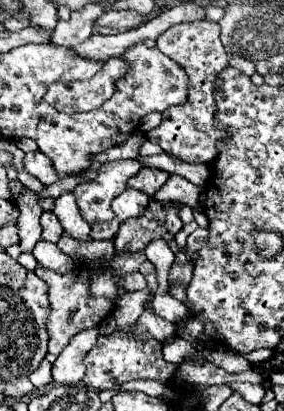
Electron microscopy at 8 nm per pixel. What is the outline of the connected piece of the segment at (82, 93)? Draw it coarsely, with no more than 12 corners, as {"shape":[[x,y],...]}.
{"shape":[[107,58],[93,78],[53,84],[43,100],[67,114],[95,110],[129,66]]}

